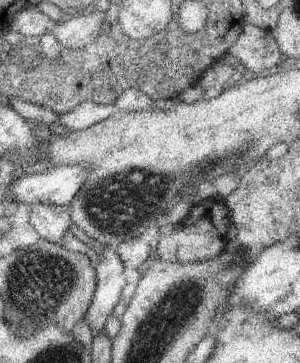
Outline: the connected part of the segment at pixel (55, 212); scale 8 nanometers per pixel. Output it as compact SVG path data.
M34 204L30 207L30 223L42 240L64 247L62 239L66 231L75 231L68 210L52 204Z

